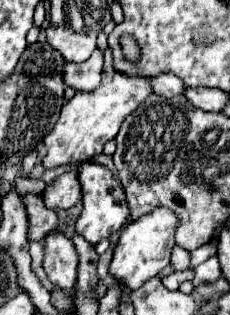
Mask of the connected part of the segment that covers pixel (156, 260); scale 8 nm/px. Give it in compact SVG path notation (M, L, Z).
M157 208L157 210L149 212L149 216L143 216L141 220L131 222L121 232L119 242L113 250L109 274L129 290L137 290L149 278L155 278L159 274L159 270L163 270L169 264L171 248L175 246L175 240L173 240L175 226L177 226L177 216L173 216L173 212L169 212L169 208Z

